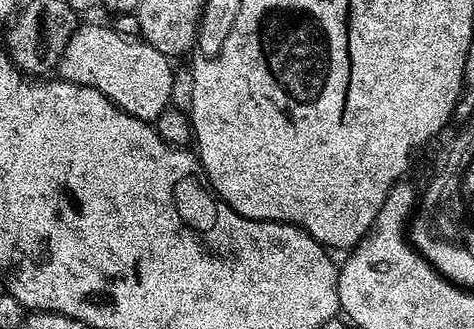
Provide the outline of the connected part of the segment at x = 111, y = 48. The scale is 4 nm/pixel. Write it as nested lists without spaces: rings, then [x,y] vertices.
[[[87,24],[84,28],[83,25],[76,27],[69,38],[69,46],[65,46],[65,54],[59,59],[57,76],[69,84],[83,84],[105,94],[105,98],[138,120],[154,122],[172,103],[175,76],[171,73],[171,64],[168,56],[142,38],[134,40],[111,28]]]

